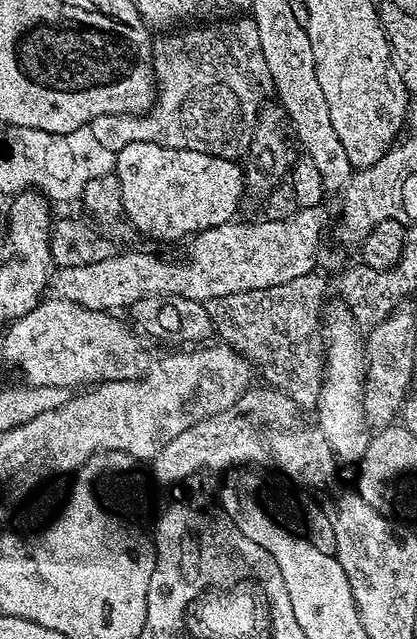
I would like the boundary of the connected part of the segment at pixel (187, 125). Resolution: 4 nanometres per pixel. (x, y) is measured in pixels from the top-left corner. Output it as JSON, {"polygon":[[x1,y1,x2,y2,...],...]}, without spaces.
{"polygon":[[240,16,235,20,216,20,213,26,196,24,193,30,180,28,175,32,164,32,152,44,152,71,156,73,157,87,184,86,184,98,180,94,161,93,153,107,146,114,111,114,98,116,92,121,95,139,113,151,126,148,135,142,157,142,179,150,197,150,210,156,240,160,247,155,252,139,252,129,256,126,256,116,261,113,260,97,269,93,272,78,266,68,266,56,262,56,262,40,258,40,258,28,250,16]]}

